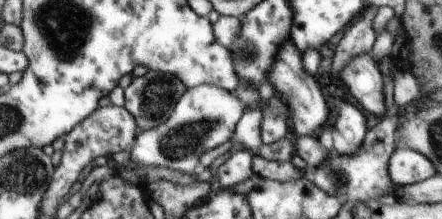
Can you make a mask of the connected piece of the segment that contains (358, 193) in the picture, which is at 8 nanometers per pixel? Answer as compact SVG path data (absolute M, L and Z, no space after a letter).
M390 115L386 119L374 125L372 129L368 130L362 147L356 153L342 153L330 152L330 157L326 161L322 161L322 165L318 167L308 167L306 170L306 178L312 181L318 189L322 189L326 195L336 197L340 203L348 201L368 201L368 199L382 199L386 195L390 195L392 191L398 191L401 187L396 185L390 179L388 165L392 153L398 147L396 141L396 125L400 121L392 121Z

